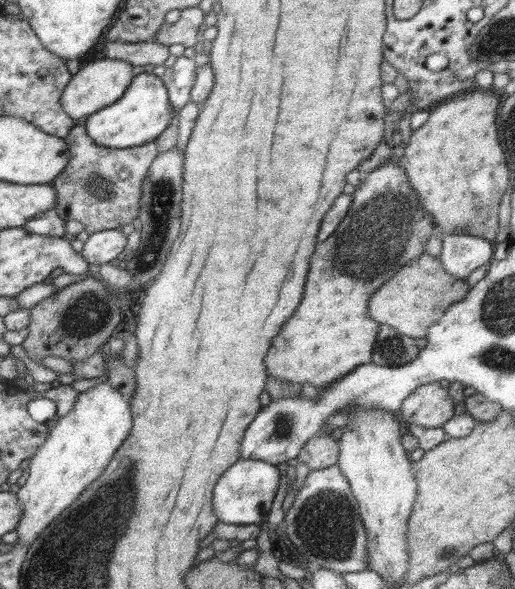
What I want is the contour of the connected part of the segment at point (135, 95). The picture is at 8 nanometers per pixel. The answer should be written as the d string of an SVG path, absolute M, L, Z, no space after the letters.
M141 72L133 76L123 95L115 103L102 107L81 123L86 134L101 147L123 149L153 141L176 117L168 103L167 90L159 76Z

